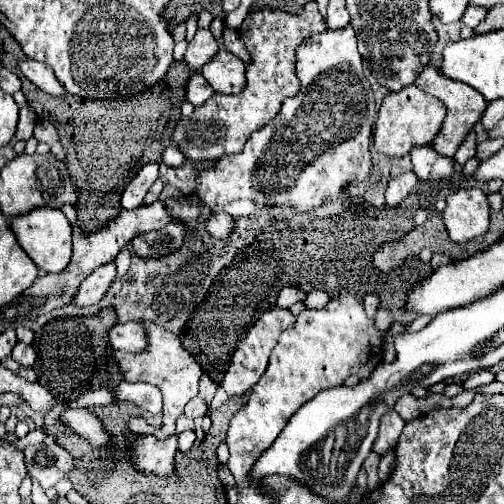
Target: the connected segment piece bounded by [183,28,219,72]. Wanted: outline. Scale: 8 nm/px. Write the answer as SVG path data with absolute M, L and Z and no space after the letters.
M205 28L205 30L197 30L195 38L191 40L187 52L185 52L185 64L193 70L193 72L199 72L201 66L211 58L215 56L217 52L217 40L213 38L213 34Z

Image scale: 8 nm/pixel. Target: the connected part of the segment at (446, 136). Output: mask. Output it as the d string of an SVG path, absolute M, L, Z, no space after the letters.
M427 64L427 66L425 66L425 70L417 76L415 86L421 88L425 94L431 94L431 96L439 98L439 100L445 104L447 116L445 116L445 122L443 122L439 134L437 134L435 140L431 142L431 146L433 146L437 152L445 154L445 156L453 156L455 150L459 148L459 144L463 142L465 134L473 128L473 124L475 124L475 122L481 118L481 114L485 112L487 102L483 100L483 96L479 96L479 92L475 92L475 88L471 88L469 84L455 82L455 80L443 76L441 70L439 70L437 66L433 66L433 64Z

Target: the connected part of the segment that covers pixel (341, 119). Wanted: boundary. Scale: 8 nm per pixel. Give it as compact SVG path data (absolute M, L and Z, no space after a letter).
M351 26L341 30L325 30L305 38L297 48L297 78L301 90L283 100L281 112L263 128L247 138L243 152L227 154L213 160L211 166L201 168L197 174L197 188L183 198L167 198L165 206L173 220L183 224L197 224L201 208L209 212L227 212L233 218L247 218L261 208L289 204L295 212L305 214L323 206L325 202L335 202L343 188L349 184L359 184L371 176L371 128L377 118L377 106L369 80L361 70L361 56L357 52L357 40Z

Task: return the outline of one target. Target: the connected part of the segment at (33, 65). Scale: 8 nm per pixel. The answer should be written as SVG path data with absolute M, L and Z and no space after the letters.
M25 60L25 62L19 62L19 68L43 92L47 92L51 96L61 96L61 98L67 96L65 88L55 78L55 74L53 74L53 70L49 66L45 66L41 62L35 62L35 60Z

